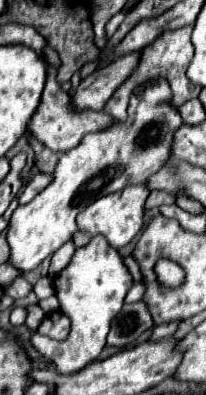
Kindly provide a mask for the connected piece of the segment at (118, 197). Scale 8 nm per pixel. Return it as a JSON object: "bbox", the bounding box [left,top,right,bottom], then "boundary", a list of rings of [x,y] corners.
{"bbox":[73,185,149,249],"boundary":[[[127,185],[121,191],[109,193],[101,199],[97,199],[95,203],[91,203],[83,213],[77,215],[77,233],[73,235],[75,239],[75,247],[83,247],[87,245],[87,241],[91,237],[95,237],[97,233],[105,235],[107,241],[111,243],[111,247],[121,249],[125,247],[141,229],[143,229],[143,215],[145,215],[145,201],[149,197],[149,189],[145,185]]]}

